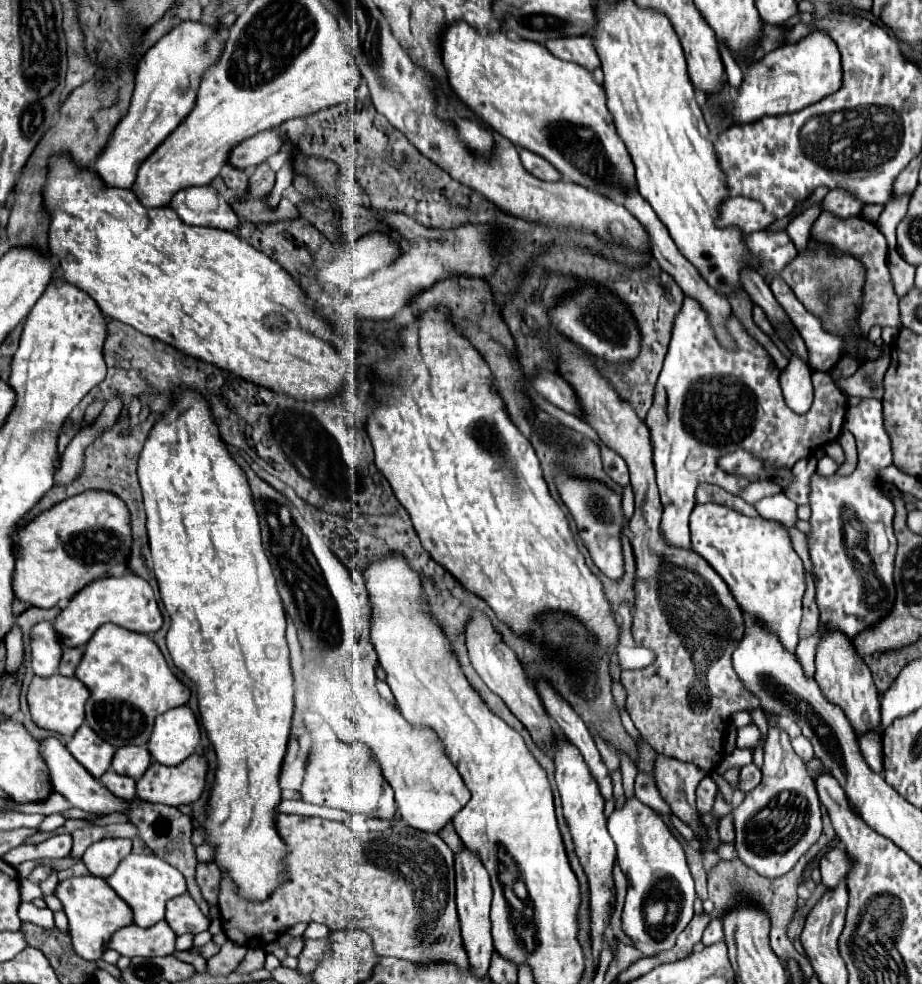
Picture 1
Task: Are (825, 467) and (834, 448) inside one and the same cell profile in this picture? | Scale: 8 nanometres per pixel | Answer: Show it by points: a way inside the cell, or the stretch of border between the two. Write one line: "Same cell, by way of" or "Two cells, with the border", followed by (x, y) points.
Two cells, with the border (826, 454), (834, 462), (837, 462), (840, 466)

